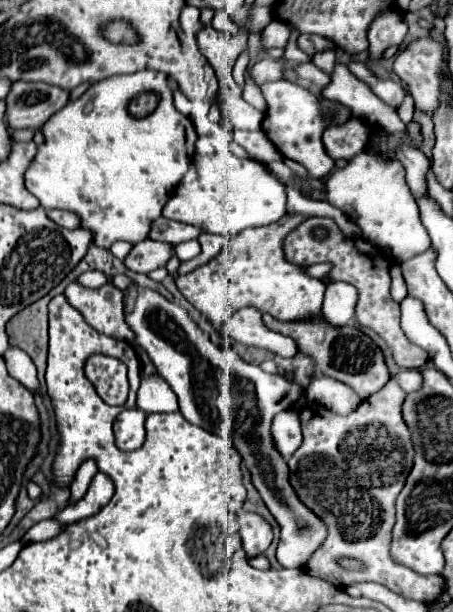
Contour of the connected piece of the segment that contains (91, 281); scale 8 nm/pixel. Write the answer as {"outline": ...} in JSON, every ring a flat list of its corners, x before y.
{"outline":[[91,270,91,272,81,274,81,276,77,278,77,282,79,282,81,286,85,286,85,288,99,288,99,286,103,286,103,284,107,282,107,278,105,278,103,272]]}

